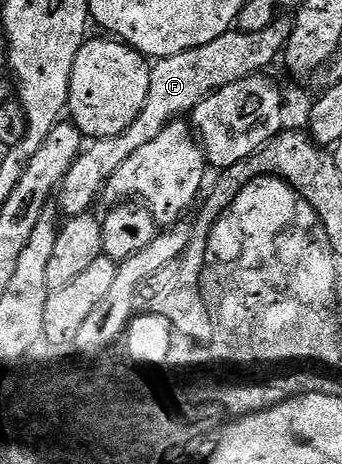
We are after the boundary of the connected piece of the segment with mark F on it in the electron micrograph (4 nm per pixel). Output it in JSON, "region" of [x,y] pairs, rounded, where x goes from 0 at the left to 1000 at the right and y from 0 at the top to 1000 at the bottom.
{"region":[[[807,43],[769,67],[673,65],[602,99],[456,131],[439,144],[442,179],[430,218],[395,263],[357,291],[269,304],[225,334],[208,366],[196,366],[181,384],[178,403],[161,416],[161,440],[167,435],[178,446],[181,468],[240,466],[246,457],[263,455],[275,446],[272,435],[298,420],[307,394],[348,358],[421,308],[453,297],[494,261],[556,244],[588,216],[652,185],[778,153],[775,147],[825,119],[851,60],[848,45]]]}

